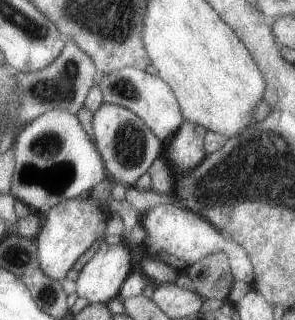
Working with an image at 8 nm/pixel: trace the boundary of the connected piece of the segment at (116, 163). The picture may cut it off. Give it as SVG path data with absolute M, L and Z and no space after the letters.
M103 103L93 115L92 128L95 144L105 164L108 178L120 182L125 187L135 187L139 177L163 152L164 144L155 133L129 108L117 104Z

